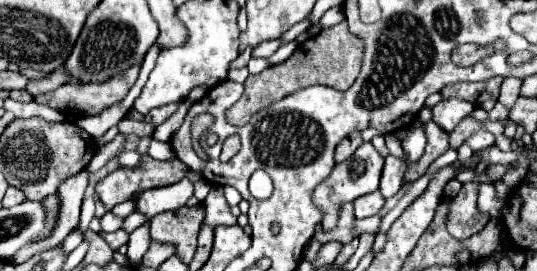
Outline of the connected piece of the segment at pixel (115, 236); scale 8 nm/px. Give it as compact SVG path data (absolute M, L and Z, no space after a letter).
M101 232L101 236L105 238L105 242L111 246L111 250L119 250L123 244L127 244L129 234L127 232L113 232L113 234L105 234Z

